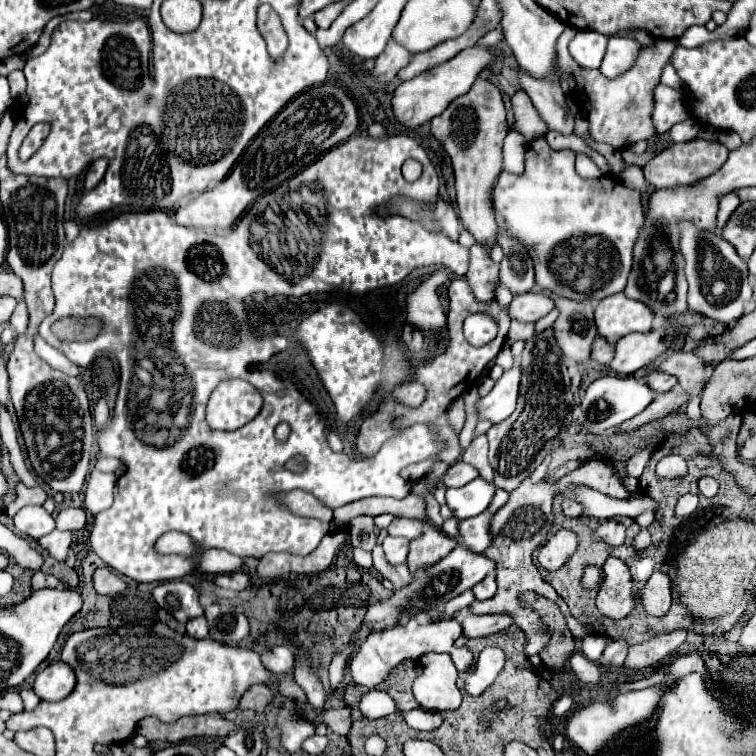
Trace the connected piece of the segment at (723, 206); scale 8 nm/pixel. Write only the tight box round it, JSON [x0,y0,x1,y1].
[716,193,742,229]

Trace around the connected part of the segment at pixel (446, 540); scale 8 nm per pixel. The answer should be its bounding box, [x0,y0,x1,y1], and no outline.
[408,525,458,573]

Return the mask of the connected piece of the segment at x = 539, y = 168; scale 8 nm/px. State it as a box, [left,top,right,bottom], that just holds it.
[492,137,644,301]

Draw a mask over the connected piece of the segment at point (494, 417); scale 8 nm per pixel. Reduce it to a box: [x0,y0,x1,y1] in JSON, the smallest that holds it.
[476,363,520,425]

